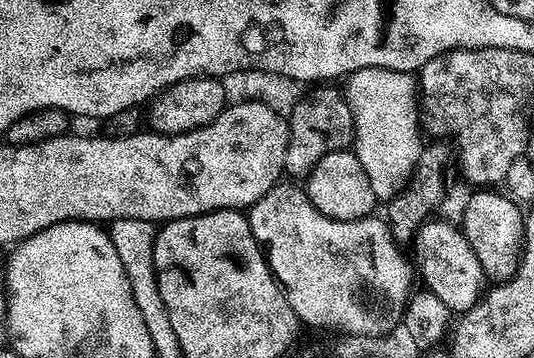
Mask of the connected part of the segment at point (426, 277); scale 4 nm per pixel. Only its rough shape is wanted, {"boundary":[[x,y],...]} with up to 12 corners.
{"boundary":[[424,223],[415,236],[419,279],[451,313],[487,287],[460,226]]}

